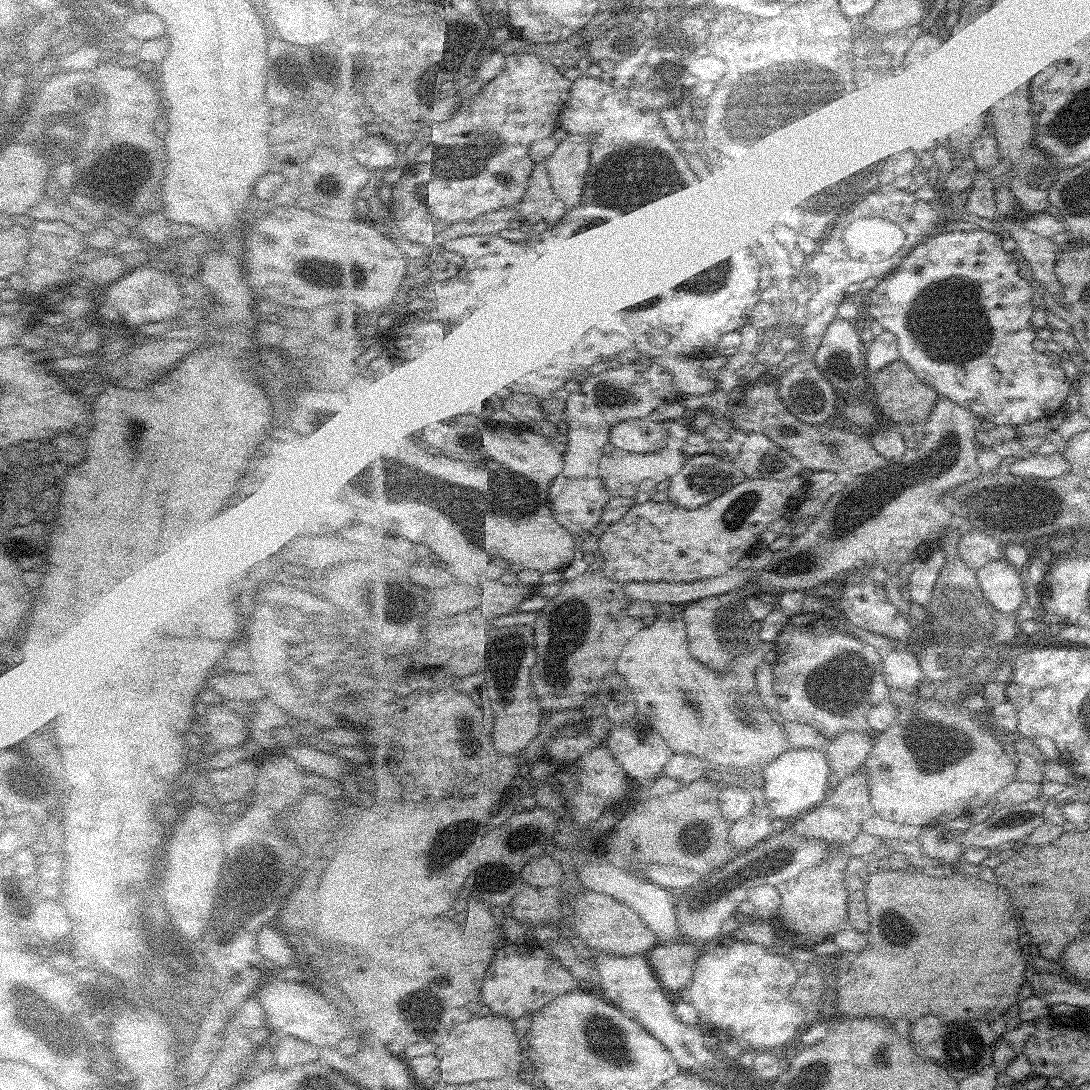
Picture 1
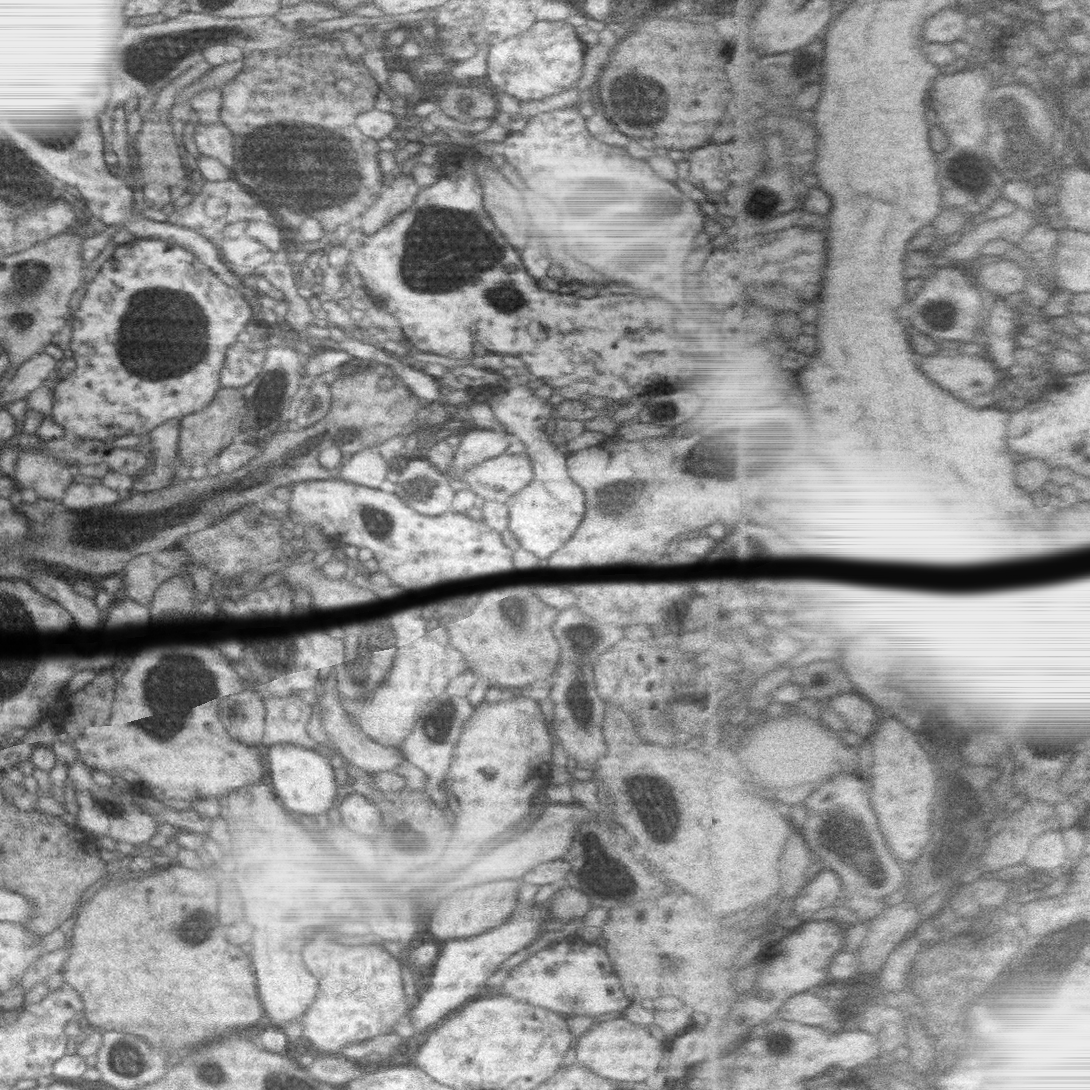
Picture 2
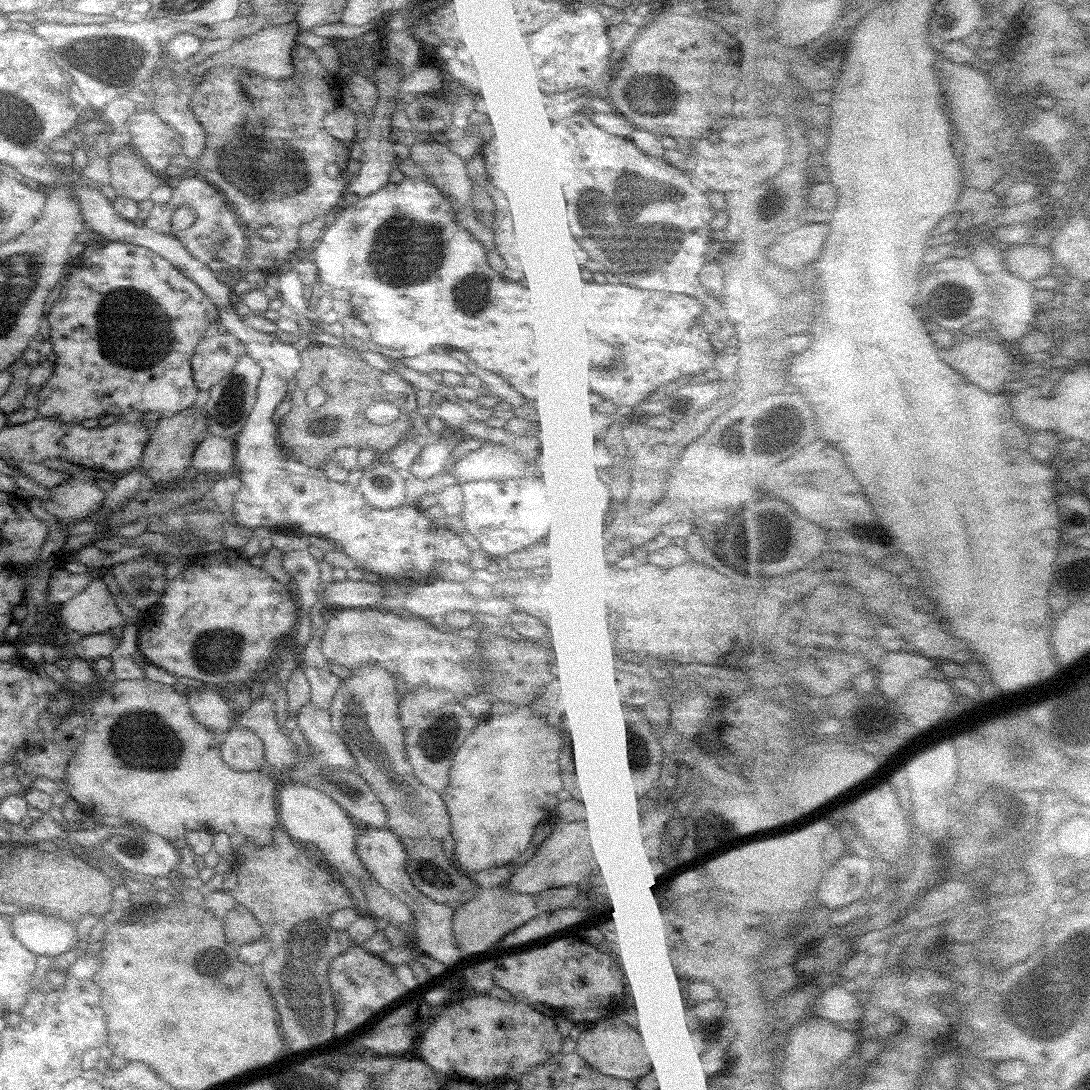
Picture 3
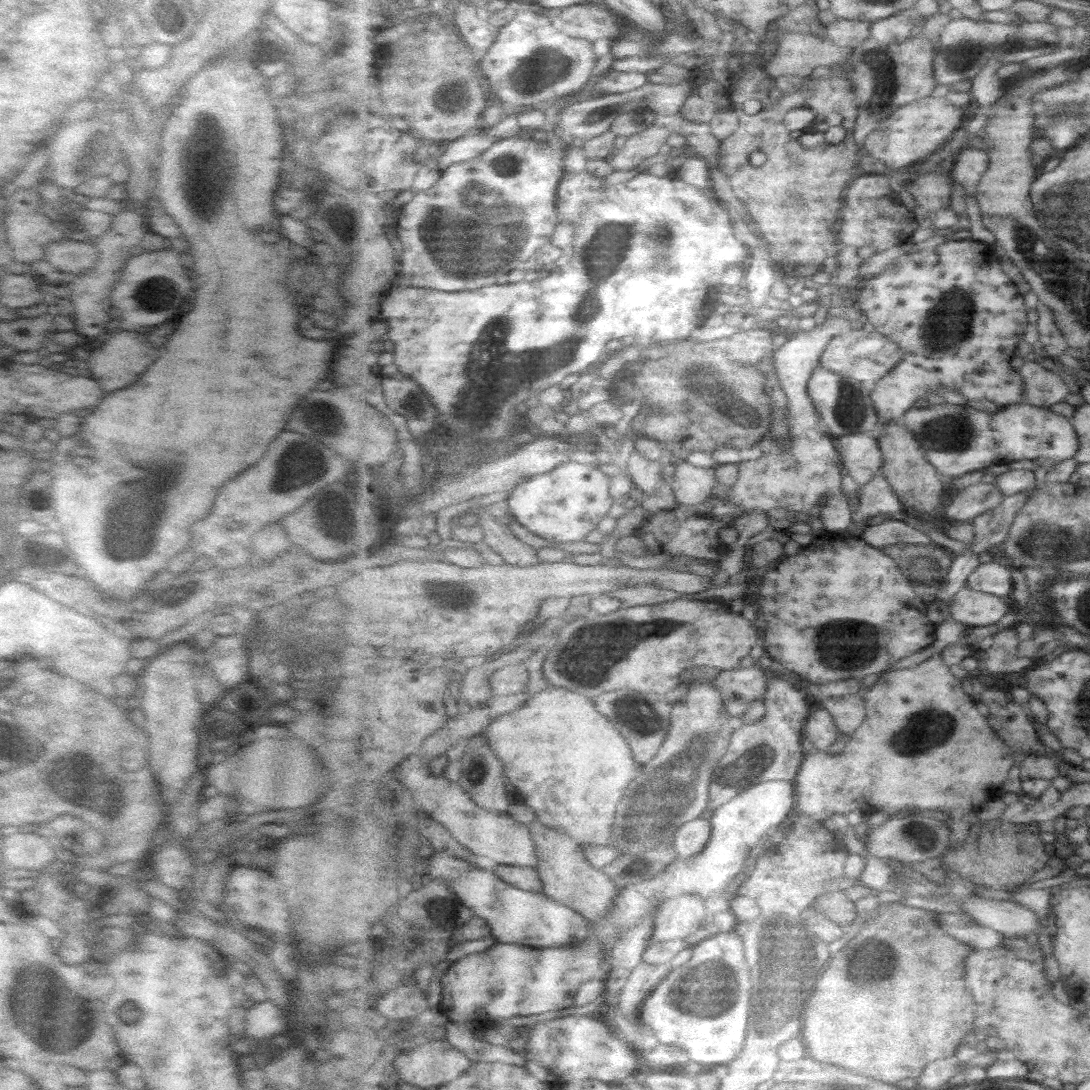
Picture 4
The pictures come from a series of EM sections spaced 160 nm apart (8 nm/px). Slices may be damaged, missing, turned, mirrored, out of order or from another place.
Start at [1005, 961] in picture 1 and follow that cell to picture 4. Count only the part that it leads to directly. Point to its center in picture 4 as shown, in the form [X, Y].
[895, 999]

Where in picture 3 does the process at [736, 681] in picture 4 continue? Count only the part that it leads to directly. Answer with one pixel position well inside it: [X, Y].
[322, 683]

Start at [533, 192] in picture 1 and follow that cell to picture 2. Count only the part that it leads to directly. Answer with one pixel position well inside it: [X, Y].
[533, 257]

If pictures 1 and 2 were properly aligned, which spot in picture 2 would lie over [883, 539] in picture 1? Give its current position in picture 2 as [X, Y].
[237, 561]

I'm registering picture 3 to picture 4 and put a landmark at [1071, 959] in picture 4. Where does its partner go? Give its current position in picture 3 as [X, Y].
[15, 972]

